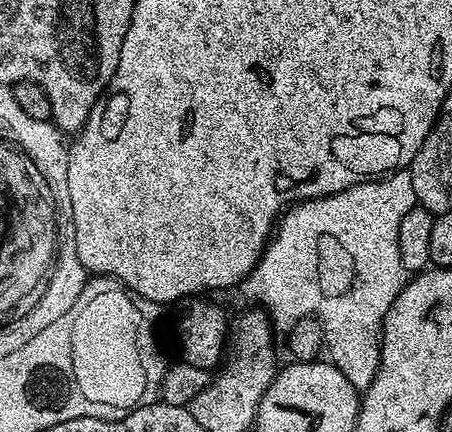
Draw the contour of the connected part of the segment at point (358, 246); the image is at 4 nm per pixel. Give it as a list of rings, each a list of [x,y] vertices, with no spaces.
[[[403,169],[385,177],[379,177],[369,183],[361,183],[355,187],[349,187],[335,195],[322,195],[318,199],[303,199],[301,203],[287,206],[284,214],[277,220],[276,230],[273,232],[270,242],[265,244],[262,258],[254,266],[254,272],[246,276],[240,287],[240,291],[243,291],[254,302],[251,304],[257,305],[270,316],[271,324],[279,332],[285,333],[289,331],[293,323],[309,315],[319,319],[322,322],[323,329],[326,330],[326,351],[328,352],[329,362],[341,369],[344,377],[348,377],[350,384],[360,393],[365,393],[378,375],[378,366],[382,356],[382,322],[388,313],[388,309],[392,309],[392,301],[396,301],[396,297],[408,282],[408,272],[406,272],[404,265],[400,261],[398,238],[400,237],[400,221],[404,221],[404,216],[408,213],[408,209],[415,207],[417,201],[416,189],[412,189],[410,172]]]

